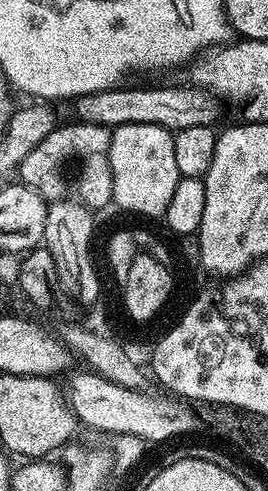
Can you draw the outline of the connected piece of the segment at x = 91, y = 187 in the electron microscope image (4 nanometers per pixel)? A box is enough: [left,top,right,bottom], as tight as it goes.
[19,123,113,211]

